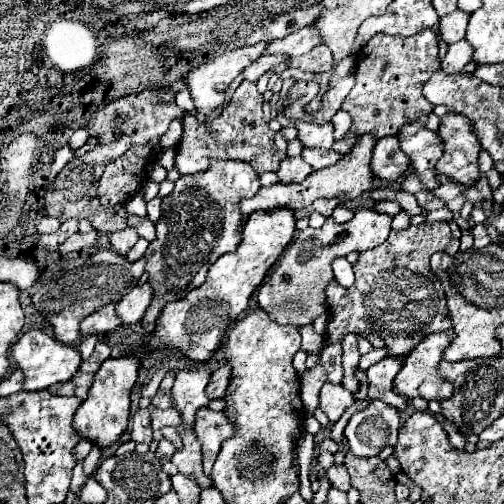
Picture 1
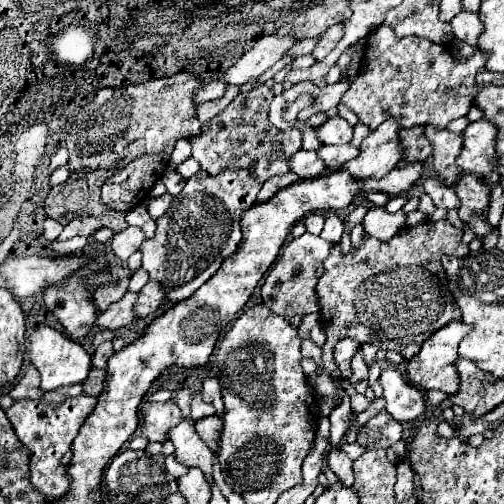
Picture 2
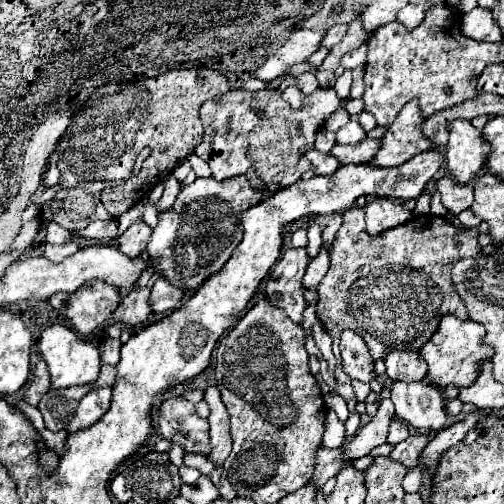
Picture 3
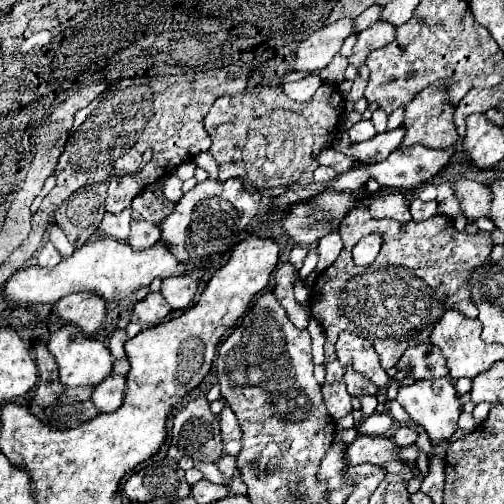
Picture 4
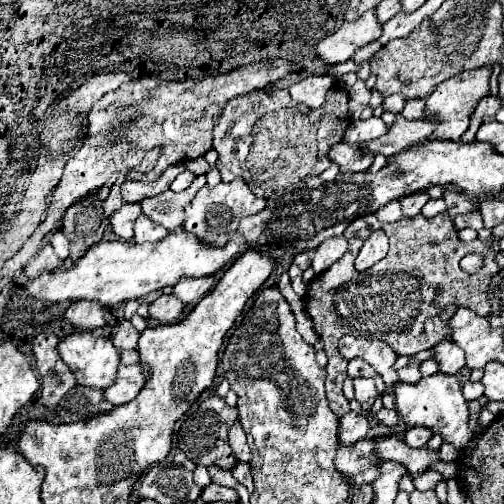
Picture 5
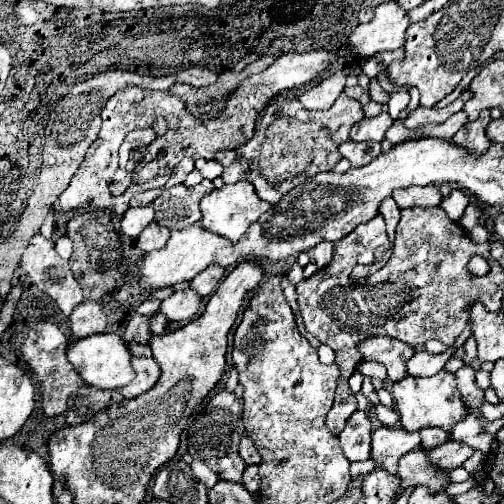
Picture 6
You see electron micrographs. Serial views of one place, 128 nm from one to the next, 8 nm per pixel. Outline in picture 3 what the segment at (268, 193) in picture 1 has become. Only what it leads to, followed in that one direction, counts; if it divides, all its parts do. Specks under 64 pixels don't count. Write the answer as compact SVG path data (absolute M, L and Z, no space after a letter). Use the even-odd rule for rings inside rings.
M408 102L396 116L396 120L388 126L386 134L382 136L382 144L368 166L378 168L394 168L408 162L414 154L432 148L430 140L422 136L420 124L424 118L420 116L418 102Z

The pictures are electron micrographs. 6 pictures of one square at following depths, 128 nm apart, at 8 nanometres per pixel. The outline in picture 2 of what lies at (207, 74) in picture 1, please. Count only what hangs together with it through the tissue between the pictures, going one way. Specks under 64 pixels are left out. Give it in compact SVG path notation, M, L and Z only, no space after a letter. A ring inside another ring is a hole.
M260 36L254 46L244 52L230 68L222 70L216 80L226 82L226 84L234 84L234 86L242 86L246 82L256 80L264 70L268 70L274 62L278 62L282 58L282 54L294 44L294 38L284 36Z

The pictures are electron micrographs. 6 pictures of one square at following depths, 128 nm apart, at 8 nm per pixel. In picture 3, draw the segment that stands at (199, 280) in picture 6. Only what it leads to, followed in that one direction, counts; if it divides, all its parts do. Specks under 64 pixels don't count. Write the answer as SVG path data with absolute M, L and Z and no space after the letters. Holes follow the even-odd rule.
M160 276L150 292L150 308L152 312L158 312L158 314L172 312L182 300L182 296L184 292L180 288L172 288L172 284L168 284L168 280Z

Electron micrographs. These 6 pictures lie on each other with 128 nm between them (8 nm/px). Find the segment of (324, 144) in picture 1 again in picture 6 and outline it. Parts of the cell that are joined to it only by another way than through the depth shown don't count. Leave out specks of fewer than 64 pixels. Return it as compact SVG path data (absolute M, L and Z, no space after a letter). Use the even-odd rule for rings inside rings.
M382 112L376 118L364 118L350 130L350 140L352 142L368 142L368 140L382 142L384 140L384 132L390 126L392 126L392 118L390 118L388 112Z

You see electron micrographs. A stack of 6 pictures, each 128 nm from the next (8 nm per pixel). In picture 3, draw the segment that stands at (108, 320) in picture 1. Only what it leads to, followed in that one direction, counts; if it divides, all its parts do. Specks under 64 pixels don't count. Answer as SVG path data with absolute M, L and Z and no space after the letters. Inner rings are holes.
M136 286L116 306L116 310L112 312L112 318L116 322L128 324L128 326L138 326L138 324L146 322L148 316L152 314L152 310L148 306L148 296L150 296L150 288Z

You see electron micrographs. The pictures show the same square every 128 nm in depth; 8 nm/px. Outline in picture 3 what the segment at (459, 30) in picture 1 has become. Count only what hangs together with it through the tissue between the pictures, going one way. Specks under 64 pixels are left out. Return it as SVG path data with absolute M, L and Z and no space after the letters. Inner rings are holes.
M472 8L462 14L462 34L478 42L500 42L500 28L496 28L492 12L482 8Z

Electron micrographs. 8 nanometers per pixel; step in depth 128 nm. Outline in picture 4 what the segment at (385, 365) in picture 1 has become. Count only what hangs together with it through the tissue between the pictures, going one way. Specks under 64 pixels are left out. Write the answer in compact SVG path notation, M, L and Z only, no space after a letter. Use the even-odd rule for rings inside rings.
M438 378L438 380L418 380L410 386L402 386L398 390L398 396L396 396L398 404L410 414L412 422L422 426L432 444L436 442L442 442L442 440L448 440L456 428L458 428L458 416L460 416L460 402L458 402L458 394L454 390L454 382L448 380L448 378Z

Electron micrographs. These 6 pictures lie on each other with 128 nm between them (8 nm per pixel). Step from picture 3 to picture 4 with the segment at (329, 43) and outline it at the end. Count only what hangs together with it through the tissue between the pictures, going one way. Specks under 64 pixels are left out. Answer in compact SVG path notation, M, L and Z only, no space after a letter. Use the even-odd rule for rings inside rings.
M370 6L368 10L364 10L358 18L354 18L354 28L360 30L360 28L368 28L368 24L374 24L380 16L380 6Z

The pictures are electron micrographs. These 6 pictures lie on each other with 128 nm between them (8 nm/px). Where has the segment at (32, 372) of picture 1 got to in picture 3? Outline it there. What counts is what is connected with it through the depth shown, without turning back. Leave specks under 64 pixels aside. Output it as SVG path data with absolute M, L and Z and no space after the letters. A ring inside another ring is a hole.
M52 324L48 326L38 342L38 350L40 356L44 358L48 372L50 372L50 380L54 388L70 388L70 386L80 386L80 384L92 384L98 378L100 372L100 352L80 340L70 328L62 326L62 324Z

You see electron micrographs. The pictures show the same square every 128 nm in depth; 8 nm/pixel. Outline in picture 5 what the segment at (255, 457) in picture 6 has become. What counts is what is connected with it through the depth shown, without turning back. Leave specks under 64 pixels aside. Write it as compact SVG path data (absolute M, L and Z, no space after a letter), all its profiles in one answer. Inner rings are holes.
M238 420L228 428L228 440L230 440L230 446L232 446L234 454L236 454L236 460L248 462L250 460L250 448L248 448L242 424Z

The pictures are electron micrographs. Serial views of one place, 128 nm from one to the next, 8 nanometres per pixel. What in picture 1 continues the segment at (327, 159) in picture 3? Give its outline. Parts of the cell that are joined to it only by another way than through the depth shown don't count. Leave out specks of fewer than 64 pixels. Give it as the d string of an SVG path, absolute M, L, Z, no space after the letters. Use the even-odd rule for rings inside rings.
M284 158L276 174L282 184L290 184L290 182L302 182L310 172L312 168L304 164L302 158Z

